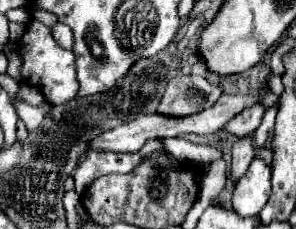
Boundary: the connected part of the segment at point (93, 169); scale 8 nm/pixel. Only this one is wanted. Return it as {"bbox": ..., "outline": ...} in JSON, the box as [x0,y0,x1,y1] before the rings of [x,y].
{"bbox":[76,152,146,196],"outline":[[[94,152],[86,154],[86,160],[76,168],[76,192],[82,196],[84,190],[100,176],[132,172],[146,160],[144,154],[120,154],[120,152]]]}

